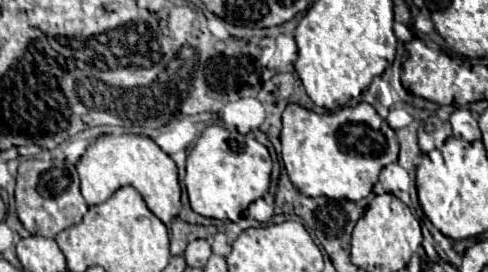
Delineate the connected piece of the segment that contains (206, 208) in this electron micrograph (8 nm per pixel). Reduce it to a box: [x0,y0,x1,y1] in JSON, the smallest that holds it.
[185,125,271,221]

